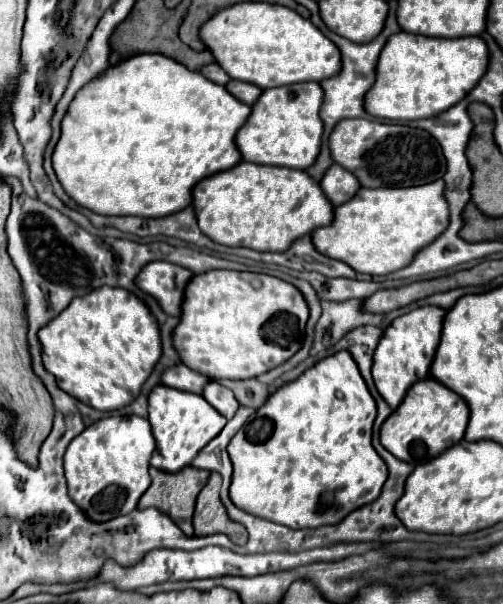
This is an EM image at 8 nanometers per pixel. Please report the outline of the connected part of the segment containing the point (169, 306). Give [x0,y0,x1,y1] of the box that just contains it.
[135,262,193,316]

